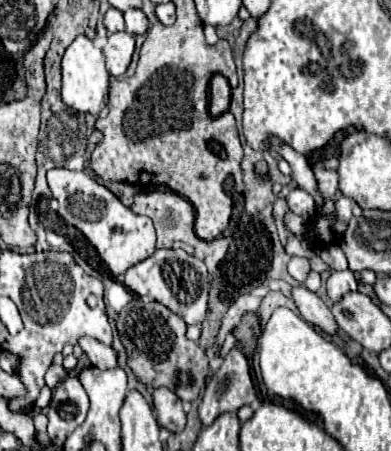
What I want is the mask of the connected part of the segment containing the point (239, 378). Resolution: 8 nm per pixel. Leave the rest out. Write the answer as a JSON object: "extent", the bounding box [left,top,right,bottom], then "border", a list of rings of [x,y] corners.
{"extent":[198,346,256,426],"border":[[[234,346],[222,360],[222,366],[218,368],[218,372],[212,376],[212,380],[206,386],[206,392],[202,396],[202,402],[198,406],[198,414],[204,426],[210,426],[220,414],[228,412],[228,414],[236,414],[238,408],[256,402],[256,390],[254,390],[254,382],[250,376],[250,364],[246,354],[242,352],[240,346]]]}

